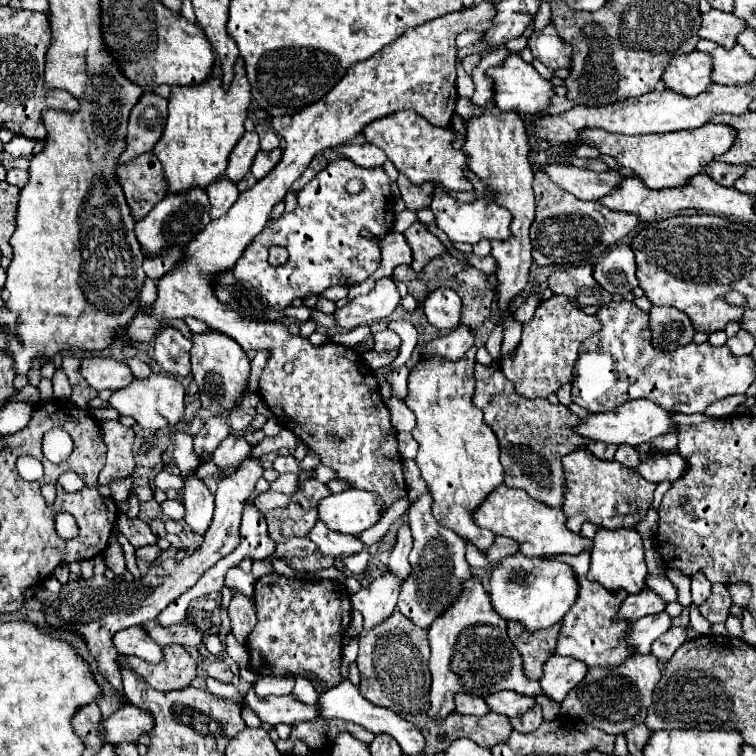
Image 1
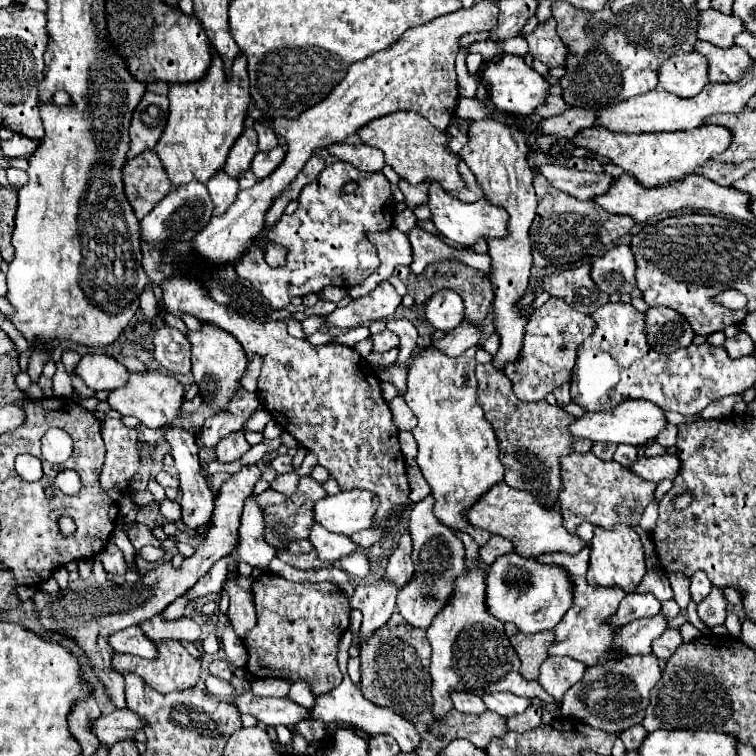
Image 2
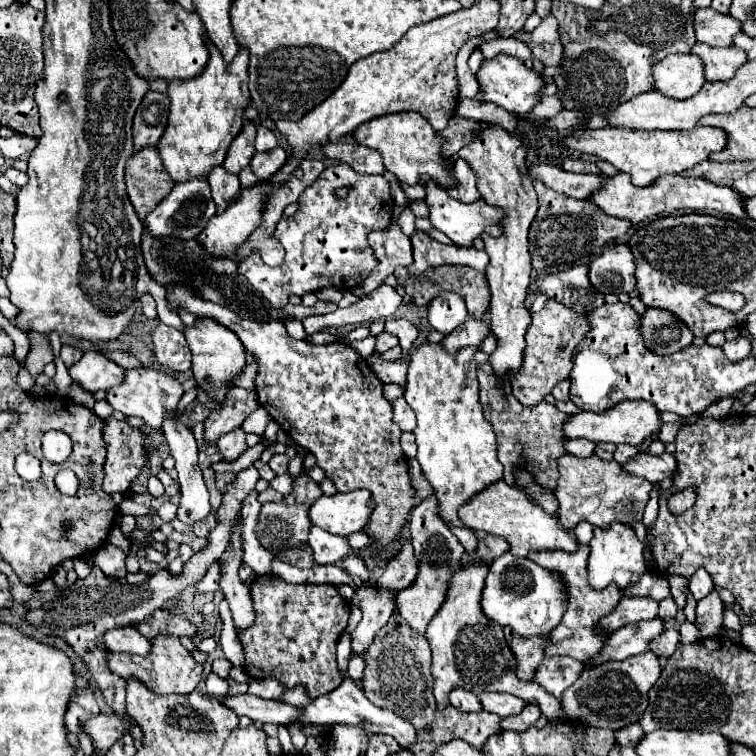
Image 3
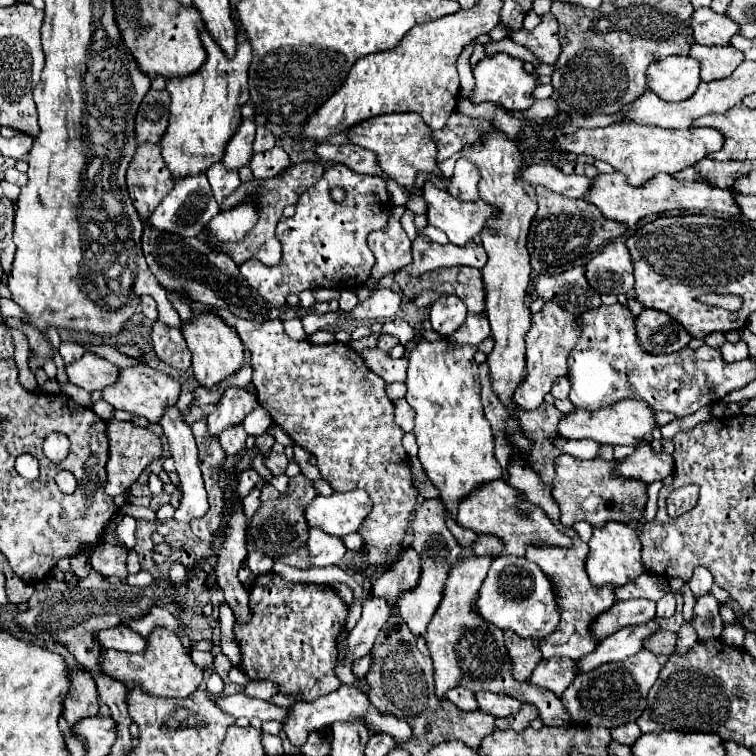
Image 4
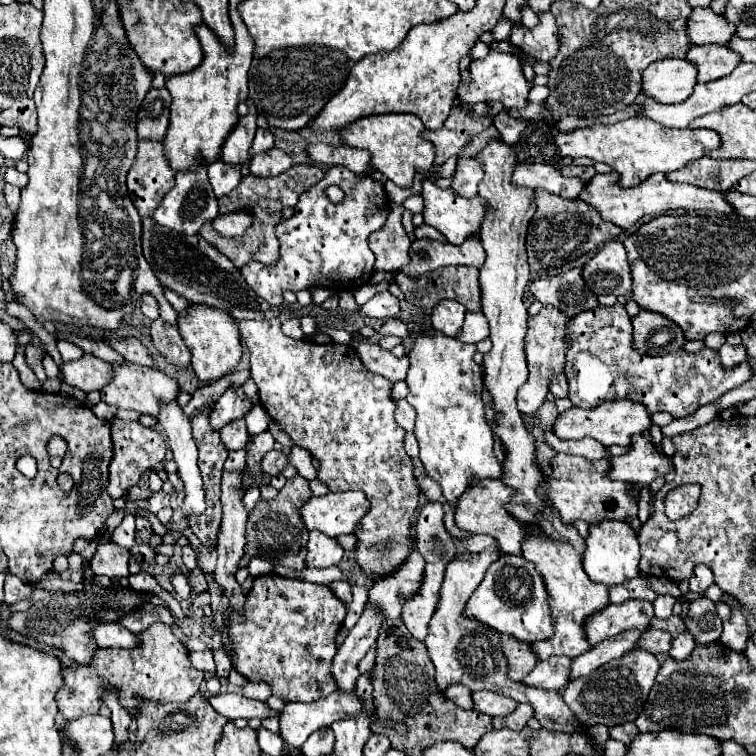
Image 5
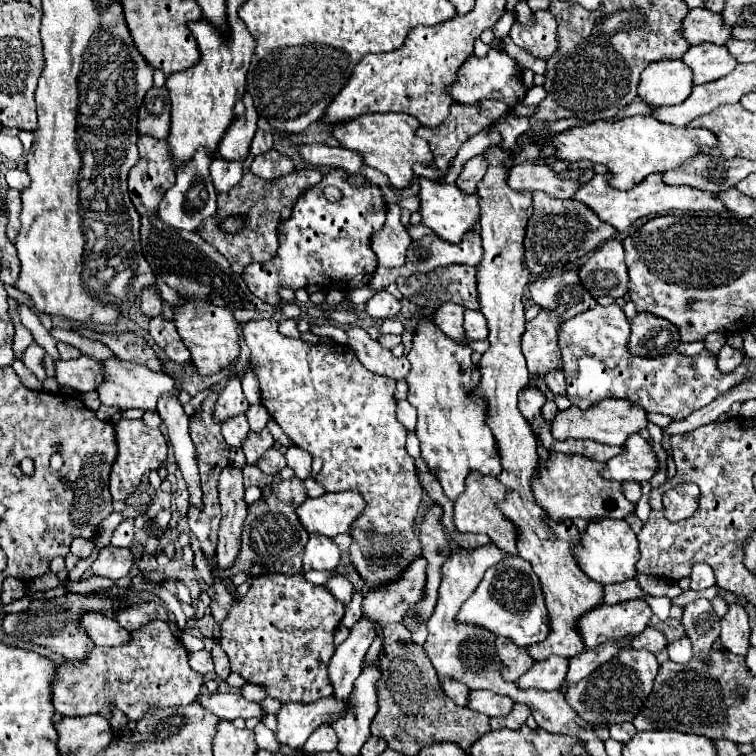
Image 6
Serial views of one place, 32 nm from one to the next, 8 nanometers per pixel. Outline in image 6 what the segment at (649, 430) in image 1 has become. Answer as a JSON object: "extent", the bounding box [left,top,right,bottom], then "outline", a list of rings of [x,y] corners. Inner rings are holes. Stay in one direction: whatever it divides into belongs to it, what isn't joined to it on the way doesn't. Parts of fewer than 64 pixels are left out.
{"extent":[550,400,648,446],"outline":[[[604,400],[596,406],[590,406],[588,410],[580,410],[576,406],[570,406],[568,410],[560,410],[556,418],[550,424],[550,432],[554,440],[568,440],[568,438],[580,438],[580,440],[594,440],[598,444],[608,446],[624,446],[626,438],[640,428],[646,428],[648,420],[640,406],[624,400]]]}

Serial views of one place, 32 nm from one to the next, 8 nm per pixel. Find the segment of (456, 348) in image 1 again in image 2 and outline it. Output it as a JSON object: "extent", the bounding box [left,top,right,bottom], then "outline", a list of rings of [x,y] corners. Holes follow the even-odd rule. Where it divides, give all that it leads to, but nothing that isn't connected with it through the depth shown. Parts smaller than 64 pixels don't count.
{"extent":[432,320,482,356],"outline":[[[464,320],[458,328],[454,328],[452,332],[448,332],[442,340],[432,342],[440,352],[444,352],[446,356],[460,356],[466,348],[470,346],[478,346],[482,338],[482,326],[480,324],[472,324],[468,320]]]}

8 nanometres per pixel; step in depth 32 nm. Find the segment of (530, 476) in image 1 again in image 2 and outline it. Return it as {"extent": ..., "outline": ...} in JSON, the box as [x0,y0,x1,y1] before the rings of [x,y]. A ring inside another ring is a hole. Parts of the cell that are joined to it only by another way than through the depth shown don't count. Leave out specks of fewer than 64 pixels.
{"extent":[476,364,616,502],"outline":[[[478,364],[476,366],[476,378],[478,378],[478,404],[484,410],[486,420],[492,424],[496,438],[498,438],[498,450],[500,450],[500,462],[504,464],[504,482],[512,488],[520,488],[530,492],[540,502],[558,502],[560,492],[560,458],[570,452],[570,444],[576,440],[570,436],[568,426],[574,422],[574,416],[570,416],[566,410],[558,408],[556,404],[548,404],[546,400],[524,404],[518,400],[512,392],[512,382],[494,366],[490,364]],[[596,442],[594,448],[592,448],[592,452],[594,452],[600,460],[612,460],[612,456],[614,456],[614,452],[616,452],[616,446],[606,444],[606,442]]]}

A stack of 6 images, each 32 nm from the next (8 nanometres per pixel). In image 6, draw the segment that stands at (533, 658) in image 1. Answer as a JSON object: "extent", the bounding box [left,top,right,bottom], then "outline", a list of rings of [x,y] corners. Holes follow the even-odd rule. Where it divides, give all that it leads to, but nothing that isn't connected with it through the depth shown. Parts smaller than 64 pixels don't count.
{"extent":[496,638,534,682],"outline":[[[506,638],[496,640],[496,656],[500,658],[500,662],[504,666],[502,668],[502,678],[506,678],[510,682],[518,680],[534,664],[532,658],[526,654],[526,648],[518,648]]]}

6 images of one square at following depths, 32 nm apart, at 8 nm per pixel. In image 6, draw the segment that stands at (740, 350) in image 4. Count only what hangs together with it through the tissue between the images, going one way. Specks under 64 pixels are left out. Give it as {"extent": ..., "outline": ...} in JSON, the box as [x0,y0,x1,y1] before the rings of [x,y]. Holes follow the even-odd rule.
{"extent":[718,346,742,374],"outline":[[[724,346],[720,352],[718,352],[718,366],[720,366],[720,370],[722,370],[722,374],[730,374],[736,366],[740,366],[742,364],[742,352],[740,350],[736,350],[736,348],[732,348],[732,346]]]}

